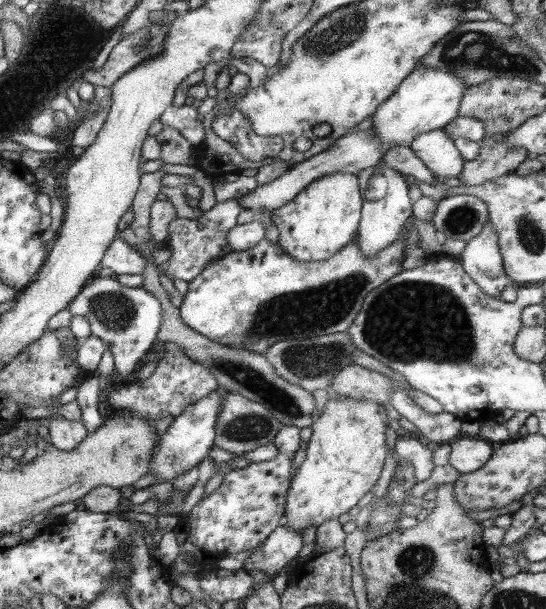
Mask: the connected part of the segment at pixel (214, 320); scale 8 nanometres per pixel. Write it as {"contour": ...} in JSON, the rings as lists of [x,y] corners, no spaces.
{"contour":[[[412,216],[402,227],[394,244],[378,251],[374,256],[364,256],[356,237],[343,249],[322,262],[298,262],[284,252],[280,244],[262,239],[253,248],[244,251],[228,251],[206,266],[200,274],[189,281],[180,316],[186,325],[216,343],[236,349],[263,354],[268,347],[280,340],[304,339],[338,331],[347,331],[363,308],[363,300],[370,291],[376,290],[402,269],[406,243],[420,243],[420,231]]]}

